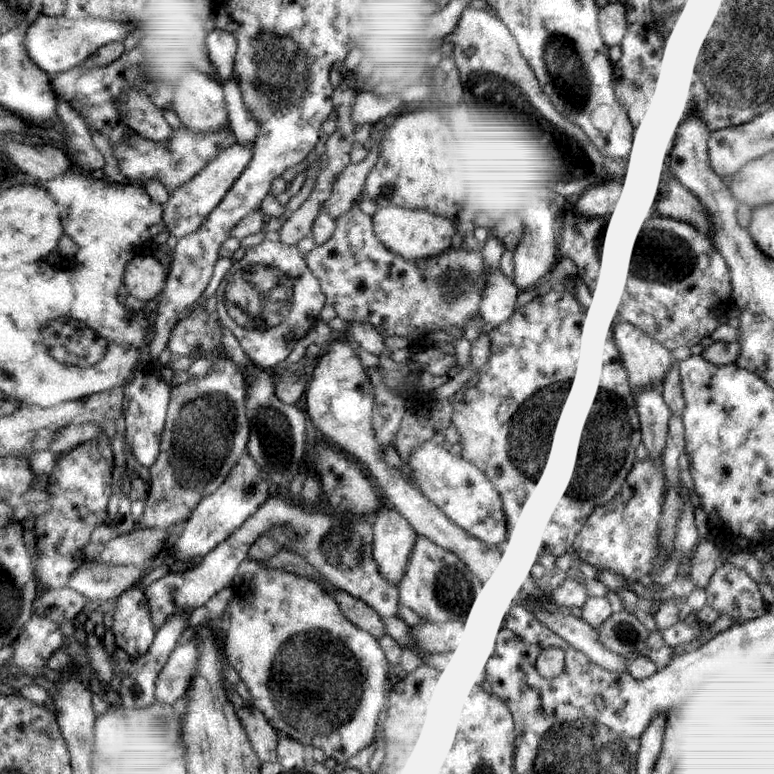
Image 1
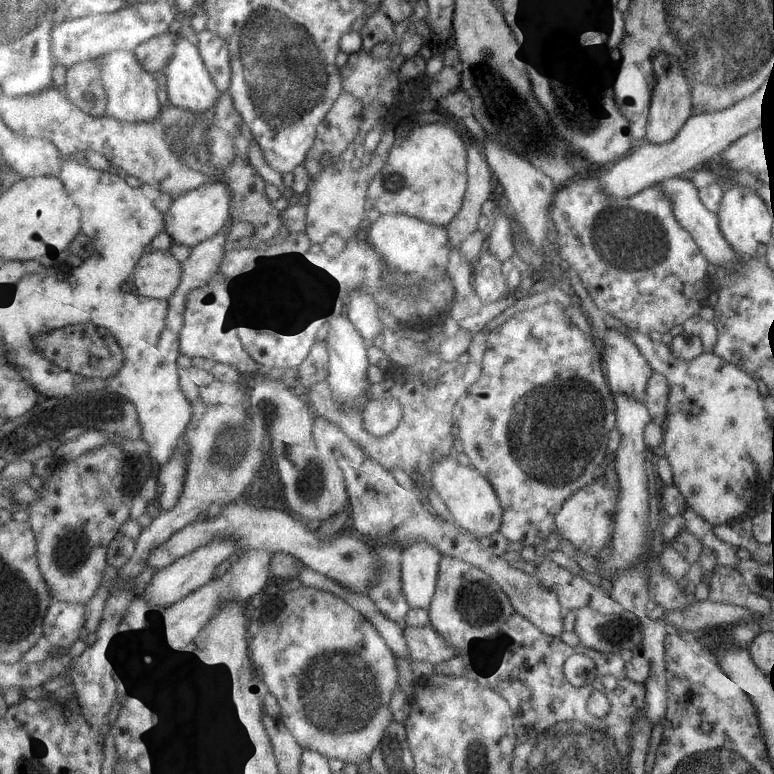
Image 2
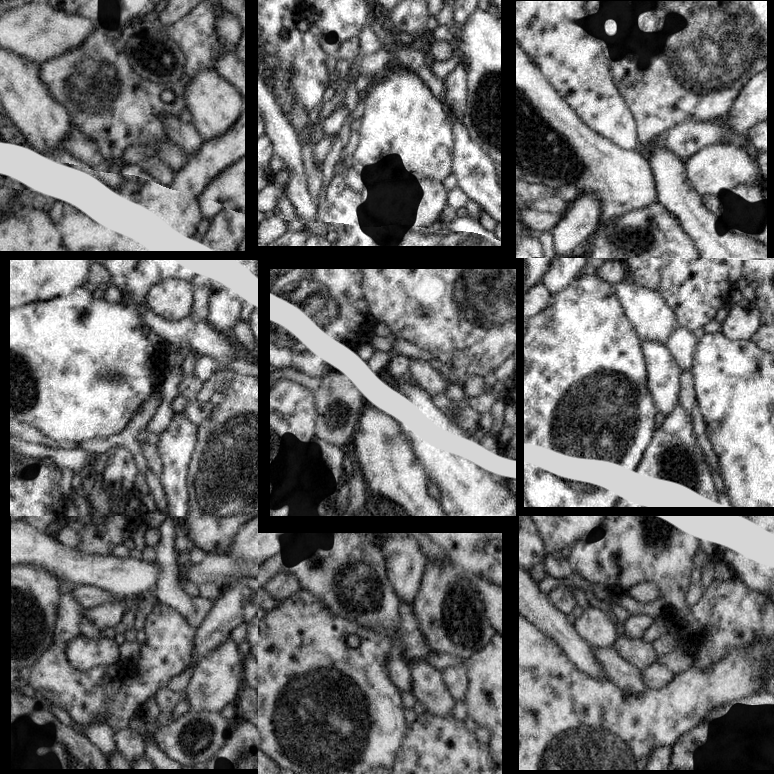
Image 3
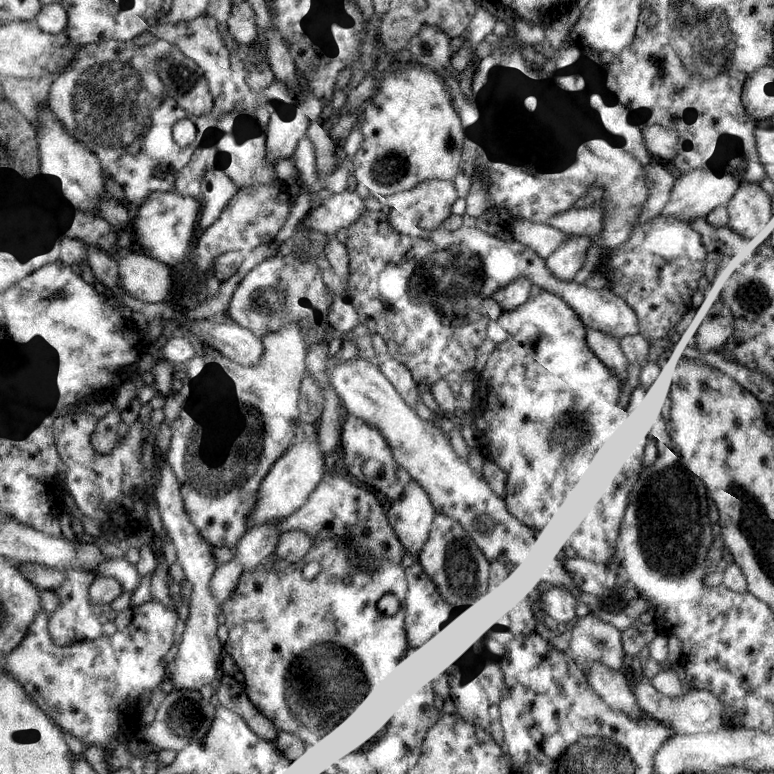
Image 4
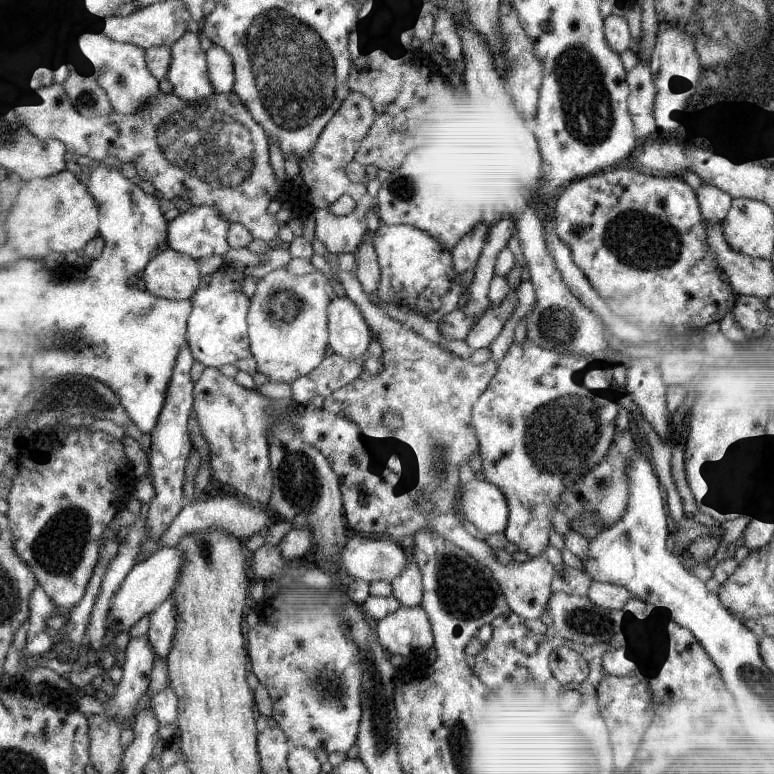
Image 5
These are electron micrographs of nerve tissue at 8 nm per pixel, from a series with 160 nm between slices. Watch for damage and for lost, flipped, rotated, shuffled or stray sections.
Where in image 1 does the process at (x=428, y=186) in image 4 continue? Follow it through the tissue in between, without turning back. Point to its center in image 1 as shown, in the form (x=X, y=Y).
(x=415, y=236)

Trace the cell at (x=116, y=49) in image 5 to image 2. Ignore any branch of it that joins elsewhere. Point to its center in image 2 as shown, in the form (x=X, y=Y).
(x=132, y=96)

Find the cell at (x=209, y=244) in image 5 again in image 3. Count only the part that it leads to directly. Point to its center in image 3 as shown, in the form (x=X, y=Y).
(x=203, y=168)

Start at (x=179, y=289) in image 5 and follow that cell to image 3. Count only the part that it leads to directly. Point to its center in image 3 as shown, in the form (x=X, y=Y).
(x=171, y=299)

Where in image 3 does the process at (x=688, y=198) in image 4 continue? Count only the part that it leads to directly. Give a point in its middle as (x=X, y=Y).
(x=714, y=170)

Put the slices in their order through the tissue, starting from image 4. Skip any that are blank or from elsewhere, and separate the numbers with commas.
4, 3, 1, 2, 5

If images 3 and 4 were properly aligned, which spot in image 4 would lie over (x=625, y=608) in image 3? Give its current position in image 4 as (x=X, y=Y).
(x=629, y=611)

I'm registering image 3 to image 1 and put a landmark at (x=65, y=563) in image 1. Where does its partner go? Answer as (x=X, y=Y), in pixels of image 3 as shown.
(x=89, y=579)

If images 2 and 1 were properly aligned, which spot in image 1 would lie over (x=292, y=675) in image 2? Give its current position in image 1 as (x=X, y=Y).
(x=268, y=664)

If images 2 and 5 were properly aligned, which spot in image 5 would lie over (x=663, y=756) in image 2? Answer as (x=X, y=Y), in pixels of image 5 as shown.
(x=653, y=750)

